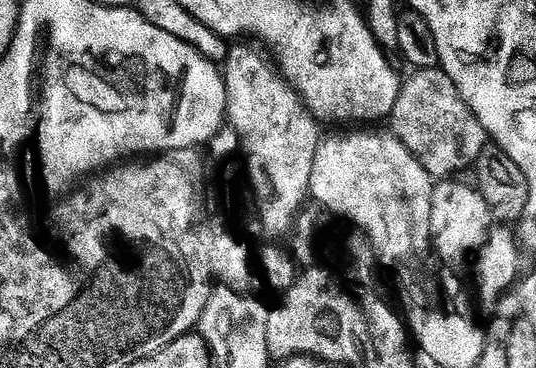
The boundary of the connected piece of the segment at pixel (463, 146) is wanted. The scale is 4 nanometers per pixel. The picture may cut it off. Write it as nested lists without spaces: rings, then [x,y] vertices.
[[[420,68],[412,71],[411,77],[403,80],[403,89],[397,98],[397,106],[393,113],[395,128],[393,135],[400,139],[405,147],[419,160],[431,177],[434,178],[455,178],[466,168],[474,169],[479,162],[479,155],[489,146],[489,137],[485,126],[473,114],[473,110],[465,102],[461,90],[453,82],[448,72],[438,68]]]

